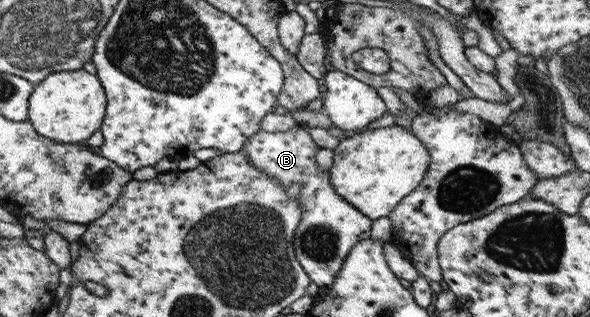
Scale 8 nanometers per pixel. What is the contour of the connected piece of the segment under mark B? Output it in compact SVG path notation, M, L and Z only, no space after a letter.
M295 123L285 132L259 131L248 136L242 147L240 152L245 153L249 165L268 178L288 188L291 184L300 184L296 201L301 216L291 239L294 255L313 284L329 287L351 248L360 240L370 238L372 220L334 191L328 170L317 168L315 153L319 147L309 137L305 126Z

